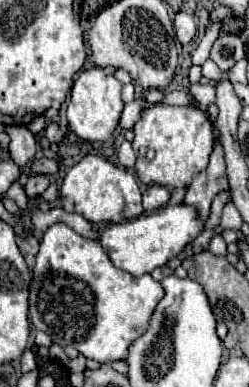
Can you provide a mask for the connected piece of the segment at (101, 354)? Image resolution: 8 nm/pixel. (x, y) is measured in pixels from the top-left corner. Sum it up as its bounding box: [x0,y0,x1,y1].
[28,222,164,364]

